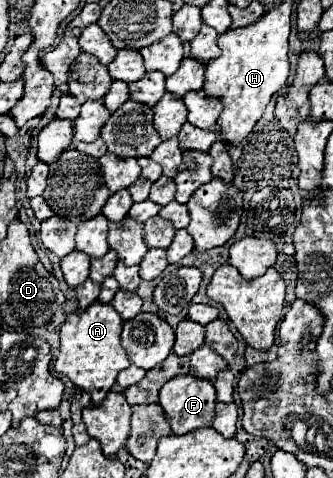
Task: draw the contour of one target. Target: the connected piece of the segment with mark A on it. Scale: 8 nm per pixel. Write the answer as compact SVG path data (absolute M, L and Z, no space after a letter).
M94 302L92 306L88 306L88 310L68 314L60 328L60 352L54 362L54 370L70 378L74 386L90 392L94 406L102 404L108 390L114 386L118 372L130 366L128 354L124 354L124 348L120 344L122 324L124 320L120 318L120 314L116 314L114 306Z

